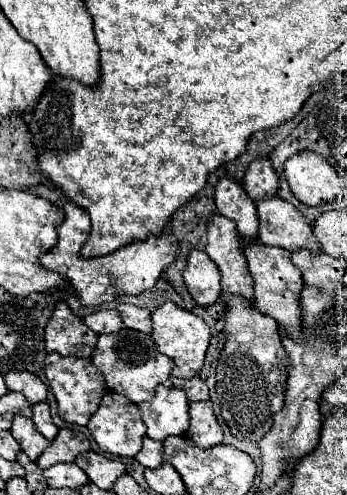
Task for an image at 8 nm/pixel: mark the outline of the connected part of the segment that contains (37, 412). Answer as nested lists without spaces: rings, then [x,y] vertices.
[[[44,401],[44,403],[36,403],[34,407],[32,407],[32,421],[34,421],[34,425],[36,425],[36,431],[38,433],[42,433],[48,441],[52,441],[54,437],[56,437],[56,433],[58,433],[58,427],[52,423],[52,417],[50,417],[50,407],[48,407],[48,403]]]

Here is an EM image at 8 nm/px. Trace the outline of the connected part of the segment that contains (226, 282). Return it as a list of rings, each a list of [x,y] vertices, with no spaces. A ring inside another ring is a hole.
[[[220,215],[212,217],[208,225],[206,253],[222,273],[222,295],[236,293],[254,303],[254,281],[246,257],[240,251],[240,239],[232,221]]]

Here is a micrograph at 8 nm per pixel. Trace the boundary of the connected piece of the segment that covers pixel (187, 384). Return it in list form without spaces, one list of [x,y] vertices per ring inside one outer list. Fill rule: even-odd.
[[[172,377],[172,385],[182,389],[190,401],[208,401],[208,385],[200,377],[194,377],[194,379]]]

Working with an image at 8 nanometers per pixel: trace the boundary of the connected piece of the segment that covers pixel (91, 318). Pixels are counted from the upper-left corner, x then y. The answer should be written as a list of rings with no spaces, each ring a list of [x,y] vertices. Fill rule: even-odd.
[[[102,309],[102,311],[96,311],[92,315],[88,315],[84,319],[84,323],[98,335],[102,333],[116,333],[124,327],[124,323],[120,321],[120,315],[116,309]]]

